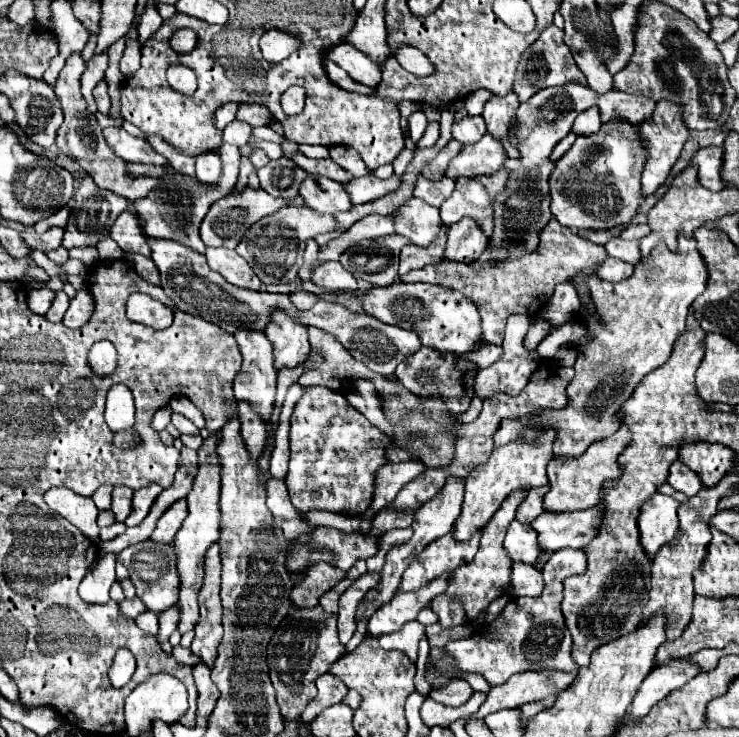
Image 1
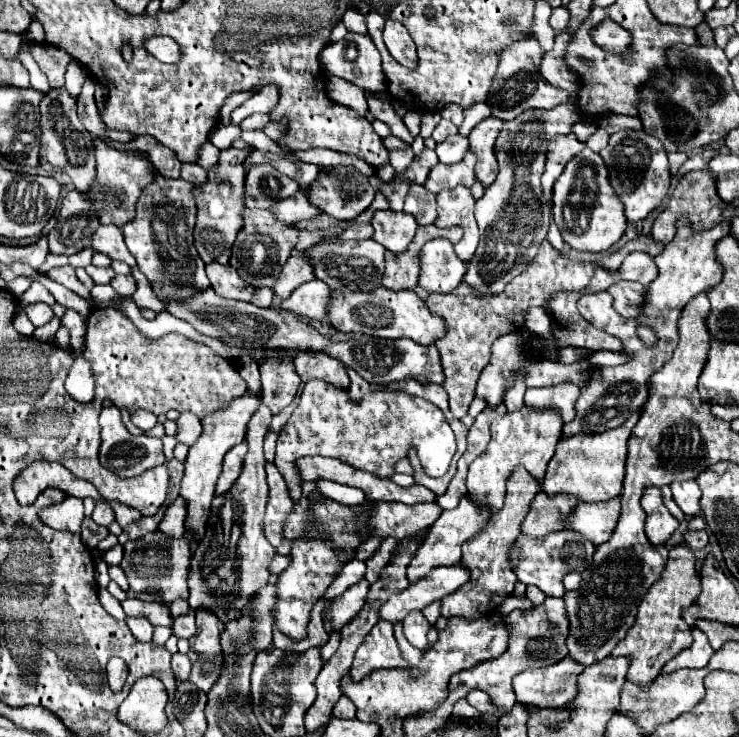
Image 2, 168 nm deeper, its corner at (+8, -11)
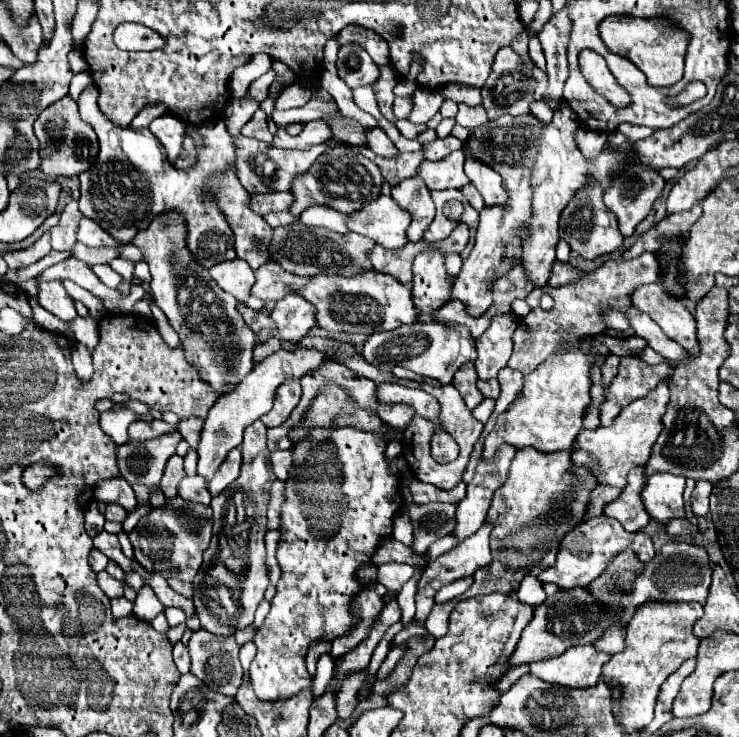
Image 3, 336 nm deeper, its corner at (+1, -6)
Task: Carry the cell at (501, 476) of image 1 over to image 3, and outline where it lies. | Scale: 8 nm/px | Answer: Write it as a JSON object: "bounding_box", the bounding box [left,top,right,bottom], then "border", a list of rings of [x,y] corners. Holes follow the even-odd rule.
{"bounding_box":[482,340,610,460],"border":[[[584,340],[562,342],[546,362],[524,376],[524,388],[516,402],[512,402],[512,406],[500,414],[494,430],[486,436],[482,454],[486,460],[492,460],[496,448],[504,442],[516,448],[534,446],[542,452],[568,450],[572,446],[576,434],[582,430],[582,416],[590,406],[590,368],[596,358],[606,358],[610,354],[608,348],[596,340],[590,342],[590,352],[586,352],[582,350],[582,342]]]}

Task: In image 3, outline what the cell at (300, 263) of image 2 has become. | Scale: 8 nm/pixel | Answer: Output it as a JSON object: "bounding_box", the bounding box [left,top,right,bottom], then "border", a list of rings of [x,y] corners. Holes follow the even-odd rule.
{"bounding_box":[252,262,308,302],"border":[[[266,262],[256,270],[256,282],[252,286],[252,296],[264,302],[278,302],[286,296],[286,286],[302,288],[308,284],[306,276],[288,274],[276,262]]]}

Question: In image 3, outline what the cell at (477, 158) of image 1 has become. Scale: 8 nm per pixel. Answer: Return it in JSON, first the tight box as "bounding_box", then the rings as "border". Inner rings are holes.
{"bounding_box":[418,150,468,190],"border":[[[456,150],[438,162],[422,162],[418,176],[430,190],[446,190],[446,188],[462,188],[468,184],[468,176],[464,174],[464,152]]]}

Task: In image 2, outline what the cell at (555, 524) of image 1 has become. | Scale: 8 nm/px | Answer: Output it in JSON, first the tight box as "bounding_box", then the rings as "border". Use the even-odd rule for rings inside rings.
{"bounding_box":[563,497,619,545],"border":[[[619,497],[607,503],[579,503],[563,519],[563,529],[577,531],[595,545],[601,545],[611,537],[619,519],[619,509]]]}

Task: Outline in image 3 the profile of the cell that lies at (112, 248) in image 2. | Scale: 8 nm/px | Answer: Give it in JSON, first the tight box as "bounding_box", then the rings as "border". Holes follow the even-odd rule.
{"bounding_box":[76,218,120,246],"border":[[[82,218],[80,226],[78,226],[78,234],[76,234],[78,242],[86,244],[86,246],[120,246],[108,232],[104,232],[96,222],[92,222],[90,218]]]}

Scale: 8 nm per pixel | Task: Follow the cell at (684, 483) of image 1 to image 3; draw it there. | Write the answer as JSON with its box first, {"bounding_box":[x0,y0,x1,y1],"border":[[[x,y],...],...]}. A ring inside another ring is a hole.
{"bounding_box":[692,482,712,516],"border":[[[696,482],[696,488],[692,492],[692,510],[696,516],[706,516],[708,514],[708,498],[712,492],[710,482]]]}

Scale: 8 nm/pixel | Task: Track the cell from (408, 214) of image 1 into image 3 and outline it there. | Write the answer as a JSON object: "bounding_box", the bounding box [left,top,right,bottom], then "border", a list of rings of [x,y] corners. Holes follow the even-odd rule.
{"bounding_box":[348,196,410,250],"border":[[[380,196],[368,206],[352,212],[348,216],[348,230],[372,238],[386,250],[396,250],[408,244],[406,230],[410,224],[410,214],[400,210],[400,206],[390,196]]]}

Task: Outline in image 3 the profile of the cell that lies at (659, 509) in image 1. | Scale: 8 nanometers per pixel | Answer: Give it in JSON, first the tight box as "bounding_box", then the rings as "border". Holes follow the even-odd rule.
{"bounding_box":[642,474,686,524],"border":[[[652,474],[648,478],[646,490],[642,492],[644,504],[652,520],[666,524],[672,518],[684,518],[684,500],[682,492],[686,480],[674,474]]]}

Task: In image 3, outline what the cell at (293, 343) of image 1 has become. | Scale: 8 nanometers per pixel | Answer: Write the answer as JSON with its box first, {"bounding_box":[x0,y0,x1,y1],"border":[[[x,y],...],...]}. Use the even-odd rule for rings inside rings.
{"bounding_box":[260,380,300,428],"border":[[[294,380],[286,382],[276,390],[274,408],[268,414],[264,414],[260,420],[268,428],[276,428],[290,416],[290,412],[298,406],[298,402],[300,402],[300,382],[294,382]]]}

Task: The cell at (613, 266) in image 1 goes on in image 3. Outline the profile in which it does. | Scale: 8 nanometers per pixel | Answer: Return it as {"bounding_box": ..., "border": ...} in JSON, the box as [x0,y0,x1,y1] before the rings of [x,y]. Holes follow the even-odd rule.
{"bounding_box":[630,284,700,354],"border":[[[660,284],[640,286],[630,298],[634,308],[650,314],[650,318],[658,322],[662,332],[682,348],[686,348],[688,354],[700,354],[694,316]]]}

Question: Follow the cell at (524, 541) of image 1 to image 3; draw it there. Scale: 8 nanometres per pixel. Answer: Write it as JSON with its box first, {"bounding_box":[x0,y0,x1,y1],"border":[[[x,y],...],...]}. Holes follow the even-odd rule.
{"bounding_box":[540,516,654,588],"border":[[[608,516],[590,518],[564,536],[562,546],[558,550],[556,566],[542,572],[540,580],[542,582],[554,582],[560,588],[574,588],[574,586],[586,588],[606,570],[610,560],[626,548],[632,548],[636,552],[636,556],[640,558],[640,562],[650,562],[654,558],[654,544],[652,544],[652,538],[648,534],[644,534],[644,532],[630,534],[624,530],[624,526],[620,526],[620,522],[616,522]]]}

